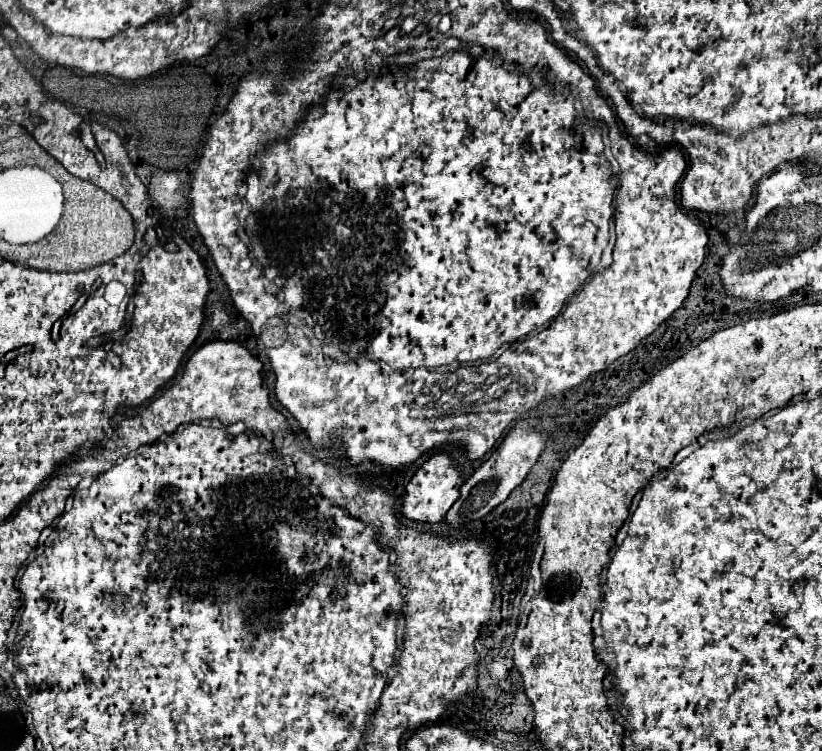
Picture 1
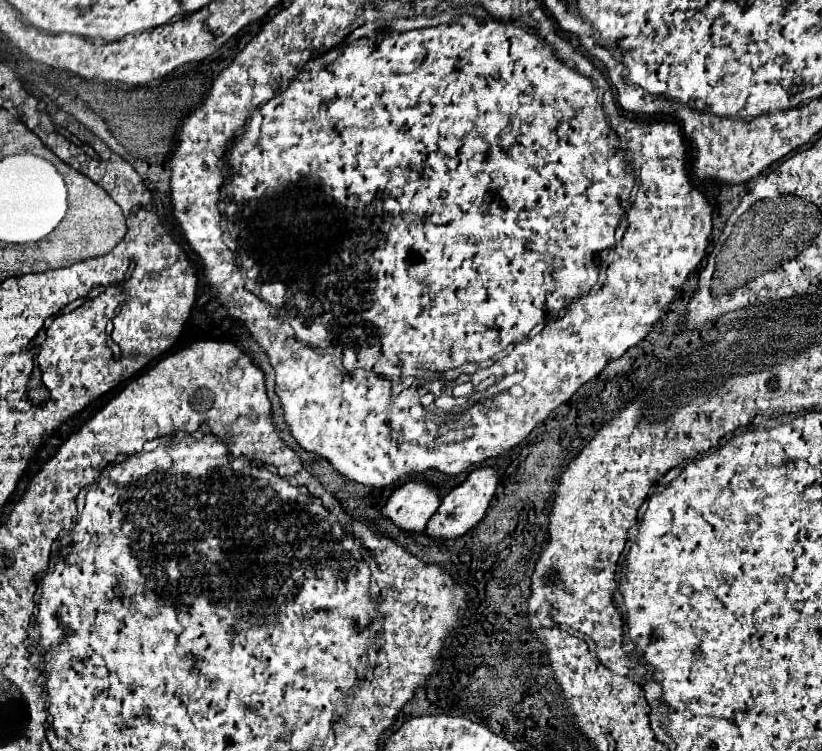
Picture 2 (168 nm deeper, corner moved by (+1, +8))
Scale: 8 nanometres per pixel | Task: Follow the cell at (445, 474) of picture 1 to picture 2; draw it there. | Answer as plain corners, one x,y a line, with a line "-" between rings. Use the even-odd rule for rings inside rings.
415,479
397,487
381,513
405,531
423,531
439,503
439,491
429,481

